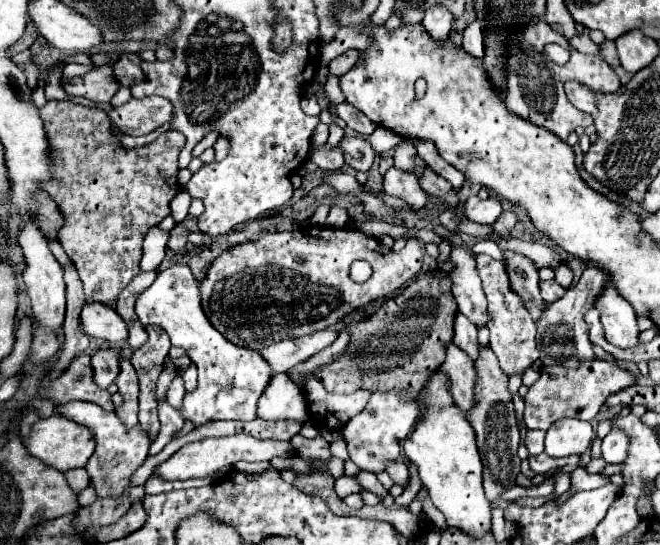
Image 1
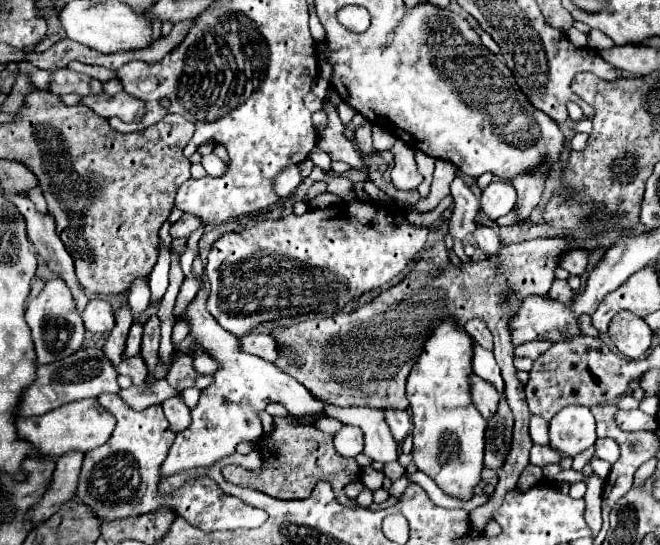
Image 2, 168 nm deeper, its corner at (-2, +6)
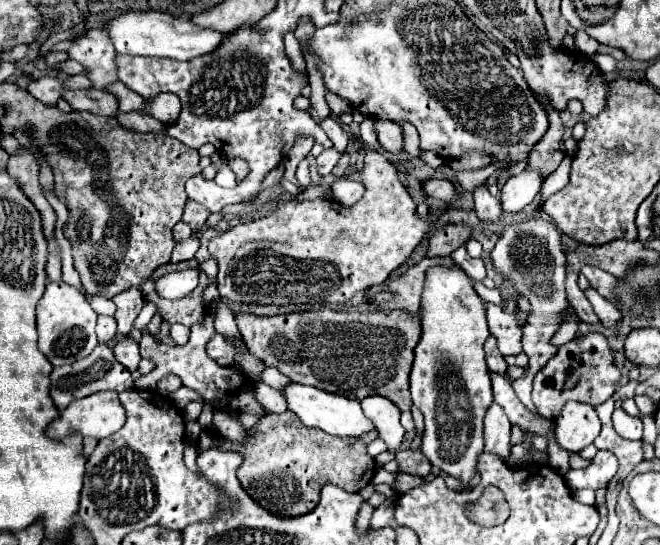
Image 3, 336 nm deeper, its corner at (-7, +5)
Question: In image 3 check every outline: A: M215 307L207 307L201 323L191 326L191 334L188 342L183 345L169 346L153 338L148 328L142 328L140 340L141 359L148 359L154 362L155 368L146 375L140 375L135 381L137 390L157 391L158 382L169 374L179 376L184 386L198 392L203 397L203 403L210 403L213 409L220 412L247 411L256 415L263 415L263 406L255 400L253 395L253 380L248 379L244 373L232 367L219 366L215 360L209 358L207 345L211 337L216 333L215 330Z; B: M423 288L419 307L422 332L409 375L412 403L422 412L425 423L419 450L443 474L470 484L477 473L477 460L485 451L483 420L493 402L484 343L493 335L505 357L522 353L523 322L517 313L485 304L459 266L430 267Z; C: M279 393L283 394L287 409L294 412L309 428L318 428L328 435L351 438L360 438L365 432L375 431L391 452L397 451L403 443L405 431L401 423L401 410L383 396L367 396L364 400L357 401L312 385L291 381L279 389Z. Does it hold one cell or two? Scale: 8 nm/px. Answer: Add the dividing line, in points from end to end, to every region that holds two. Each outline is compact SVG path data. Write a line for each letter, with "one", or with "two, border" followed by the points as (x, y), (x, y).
A: one
B: two, border (486, 304), (484, 306), (486, 322), (491, 334)
C: two, border (360, 401), (361, 410), (375, 430)

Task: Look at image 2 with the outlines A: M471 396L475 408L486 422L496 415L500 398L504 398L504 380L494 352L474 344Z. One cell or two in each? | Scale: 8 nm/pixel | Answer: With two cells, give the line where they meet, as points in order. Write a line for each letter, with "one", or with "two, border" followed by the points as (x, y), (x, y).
A: two, border (474, 374), (488, 382), (497, 392), (499, 398)

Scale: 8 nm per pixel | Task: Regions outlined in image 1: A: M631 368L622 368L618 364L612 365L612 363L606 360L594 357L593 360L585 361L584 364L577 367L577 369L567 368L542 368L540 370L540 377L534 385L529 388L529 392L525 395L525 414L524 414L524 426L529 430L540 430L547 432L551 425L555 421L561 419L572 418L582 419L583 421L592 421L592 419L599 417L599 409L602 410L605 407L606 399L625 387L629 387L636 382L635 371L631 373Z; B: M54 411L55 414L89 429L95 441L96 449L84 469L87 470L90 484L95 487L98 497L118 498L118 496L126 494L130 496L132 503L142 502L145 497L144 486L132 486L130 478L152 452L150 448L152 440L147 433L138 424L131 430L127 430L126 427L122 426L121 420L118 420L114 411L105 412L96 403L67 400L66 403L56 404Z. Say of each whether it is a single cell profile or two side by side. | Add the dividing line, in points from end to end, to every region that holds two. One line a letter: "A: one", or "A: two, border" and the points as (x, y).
A: one
B: one

